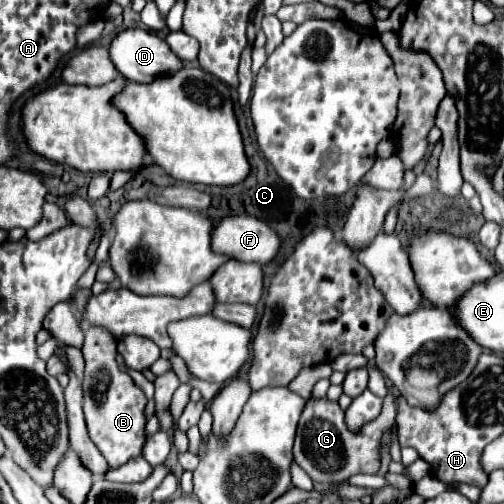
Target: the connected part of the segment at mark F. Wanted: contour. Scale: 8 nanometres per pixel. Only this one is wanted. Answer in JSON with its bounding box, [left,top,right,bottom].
[212,215,282,263]

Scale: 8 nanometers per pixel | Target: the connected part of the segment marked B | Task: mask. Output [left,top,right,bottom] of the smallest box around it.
[82,327,146,467]

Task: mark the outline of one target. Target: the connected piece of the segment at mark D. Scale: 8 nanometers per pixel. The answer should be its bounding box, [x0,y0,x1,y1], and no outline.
[110,29,184,83]

